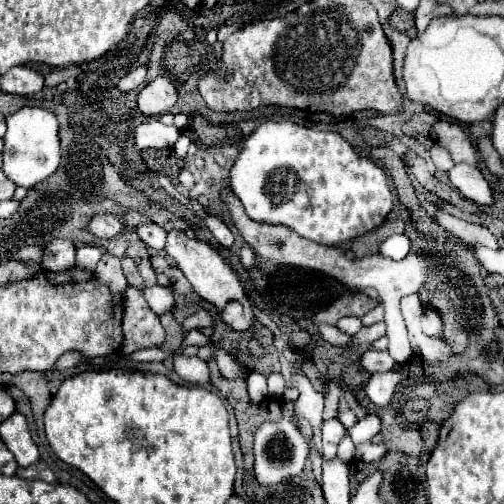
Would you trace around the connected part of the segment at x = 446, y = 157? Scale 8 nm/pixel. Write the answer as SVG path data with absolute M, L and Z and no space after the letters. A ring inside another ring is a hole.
M436 143L436 145L430 149L430 153L432 153L432 161L434 161L434 165L436 165L440 171L450 171L450 169L454 167L454 161L452 161L450 153L448 153L442 145Z

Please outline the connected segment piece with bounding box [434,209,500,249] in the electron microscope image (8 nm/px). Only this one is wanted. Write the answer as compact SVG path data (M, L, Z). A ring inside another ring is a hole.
M436 209L434 219L436 219L436 223L438 223L444 231L460 237L466 245L484 245L484 247L490 247L490 249L500 249L496 237L494 237L486 227L482 227L482 225L478 225L478 223L462 221L462 219L454 217L454 215L448 215L448 213L442 211L442 209Z

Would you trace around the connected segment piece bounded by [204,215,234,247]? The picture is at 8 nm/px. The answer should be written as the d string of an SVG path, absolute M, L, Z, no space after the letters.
M210 215L204 219L204 223L206 223L206 227L214 233L214 239L220 241L222 247L232 247L234 235L232 235L232 231L230 231L230 227L228 227L226 223L222 223L220 219L210 217Z

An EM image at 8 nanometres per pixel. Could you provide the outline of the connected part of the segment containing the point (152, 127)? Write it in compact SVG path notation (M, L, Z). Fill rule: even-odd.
M156 119L144 121L134 129L134 143L138 149L170 149L174 147L178 137L180 129L176 129L174 125L166 125L162 129L160 121Z

